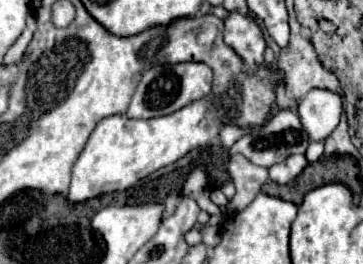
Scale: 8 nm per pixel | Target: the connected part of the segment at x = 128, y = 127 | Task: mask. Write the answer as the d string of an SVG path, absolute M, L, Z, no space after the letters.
M205 97L201 101L195 101L193 105L187 105L185 109L181 109L181 113L171 113L169 117L129 119L125 115L111 115L101 119L73 165L67 199L71 203L81 203L103 193L129 189L153 171L175 163L191 149L209 145L219 137L219 131L225 125L223 109L209 109L211 107Z

